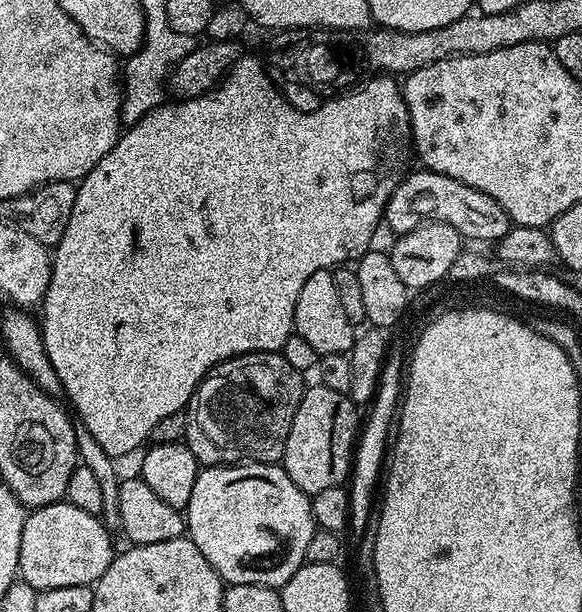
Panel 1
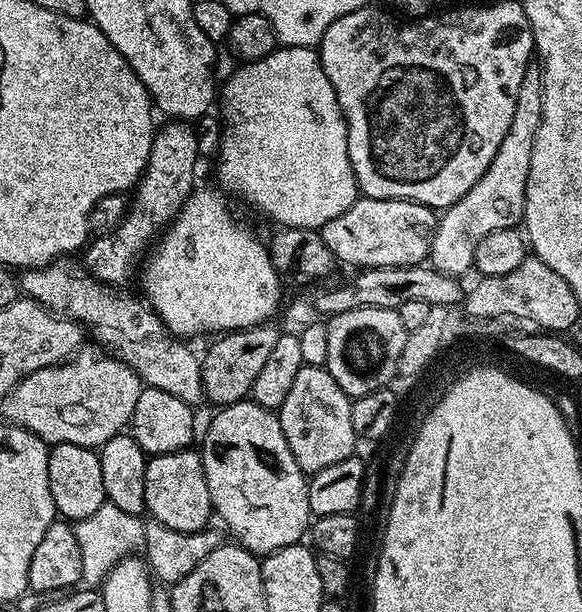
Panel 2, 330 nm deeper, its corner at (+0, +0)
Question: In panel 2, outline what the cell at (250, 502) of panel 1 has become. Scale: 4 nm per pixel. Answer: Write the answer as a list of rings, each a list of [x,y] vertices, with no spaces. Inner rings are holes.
[[[251,398],[239,400],[236,404],[223,405],[217,412],[220,413],[209,422],[208,429],[204,432],[204,448],[201,447],[199,449],[199,454],[202,458],[202,466],[206,474],[206,484],[210,486],[210,502],[212,503],[213,513],[218,517],[218,520],[220,516],[221,522],[228,527],[228,532],[232,535],[229,537],[246,551],[256,553],[257,557],[263,558],[291,544],[301,543],[301,541],[305,539],[306,533],[309,531],[310,517],[312,516],[310,502],[308,501],[309,477],[298,466],[298,462],[294,458],[294,454],[286,442],[286,434],[282,434],[279,415],[271,408],[263,408],[261,404],[257,404],[256,401]]]

